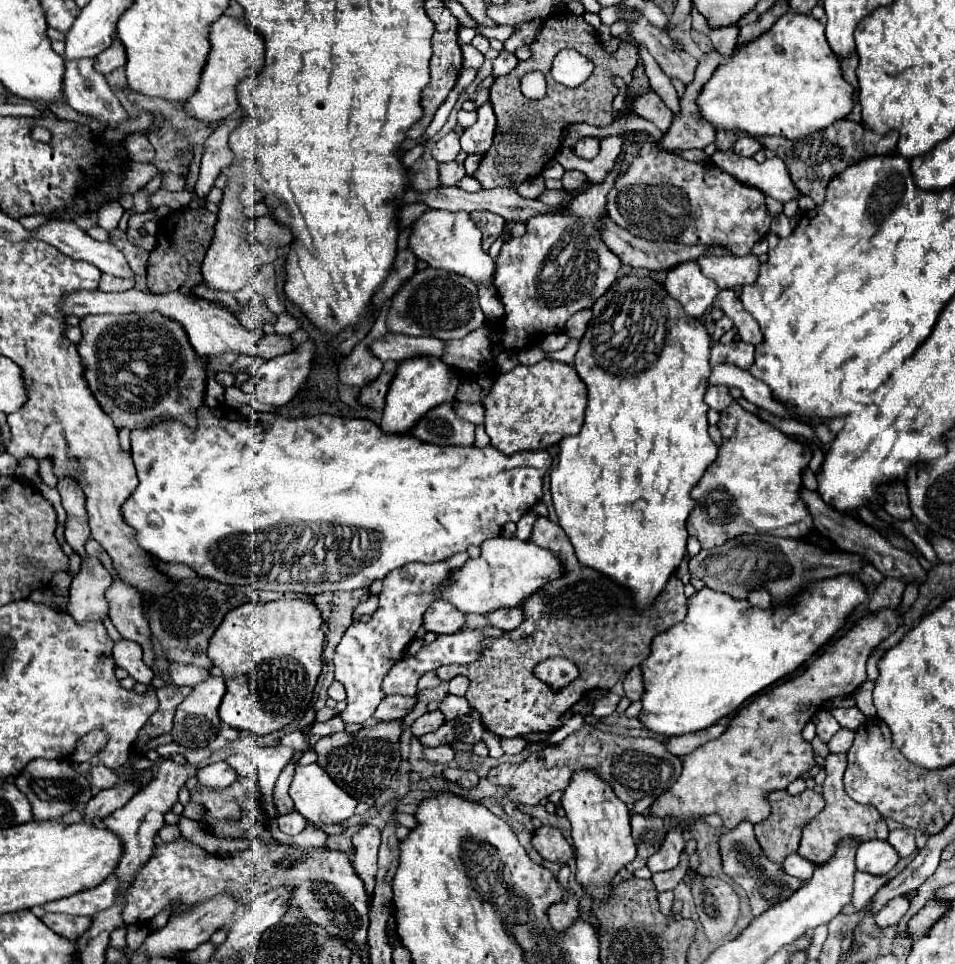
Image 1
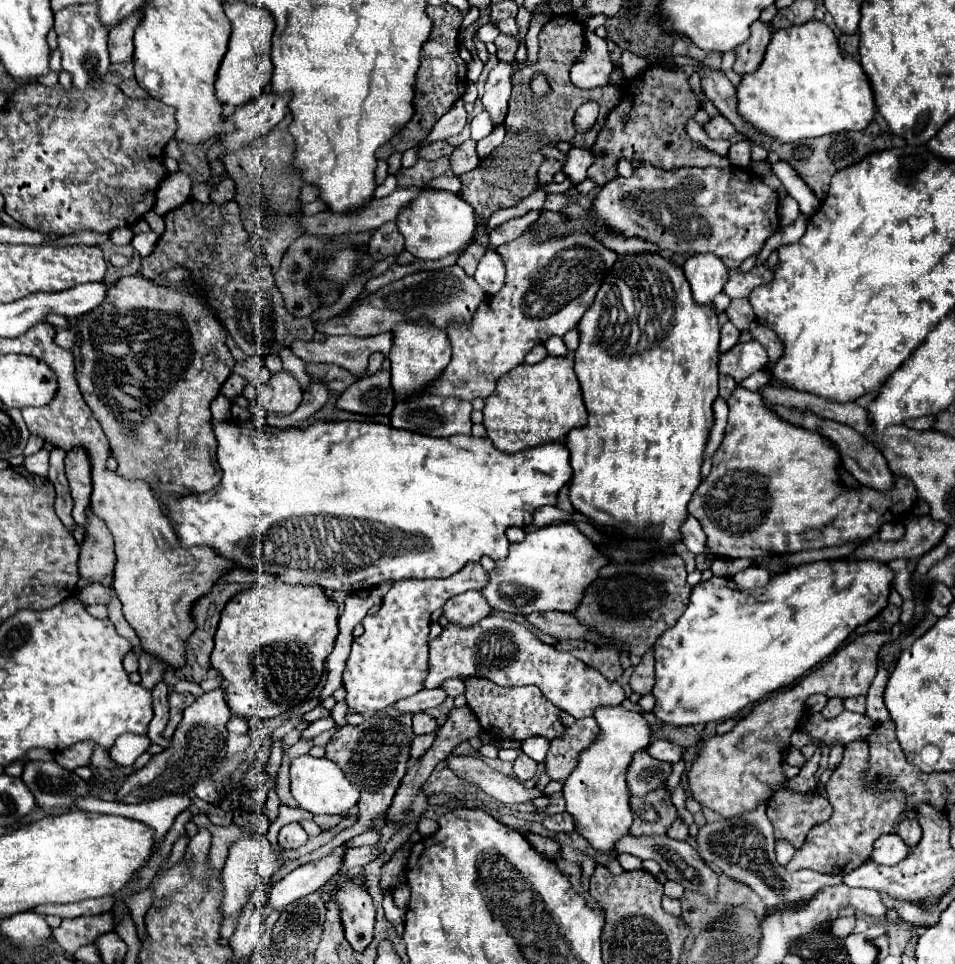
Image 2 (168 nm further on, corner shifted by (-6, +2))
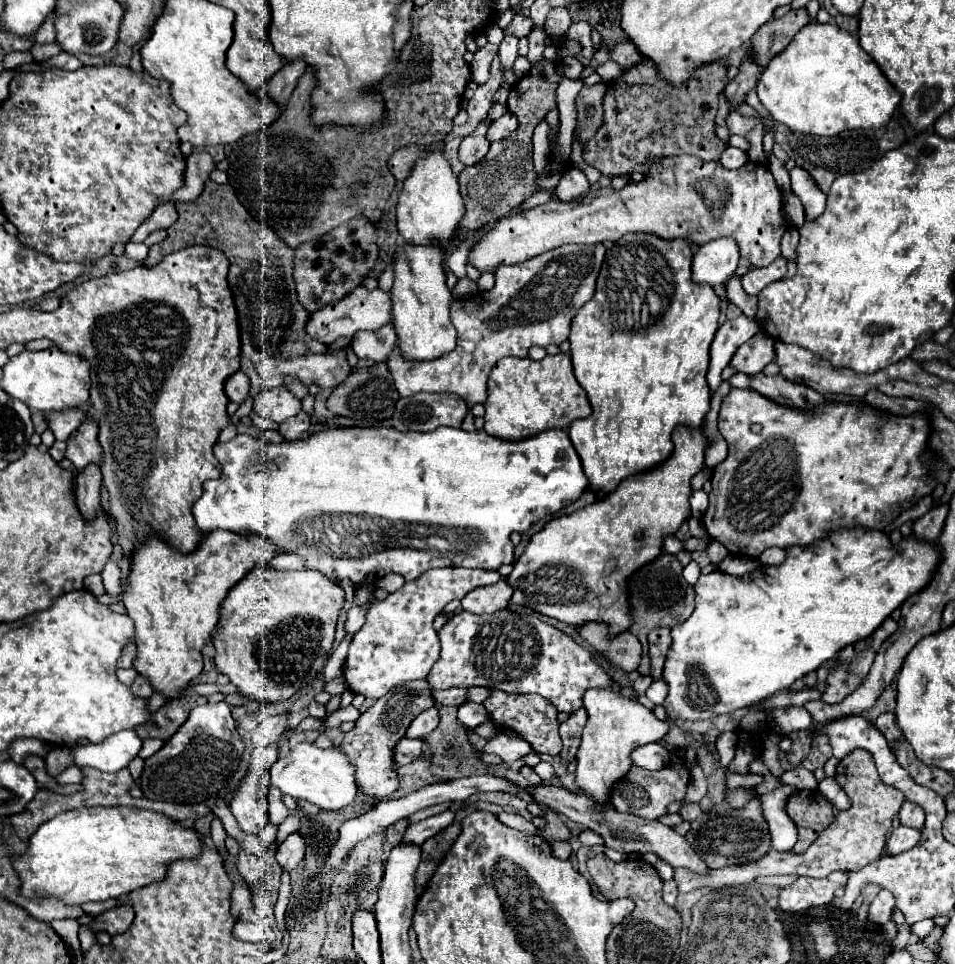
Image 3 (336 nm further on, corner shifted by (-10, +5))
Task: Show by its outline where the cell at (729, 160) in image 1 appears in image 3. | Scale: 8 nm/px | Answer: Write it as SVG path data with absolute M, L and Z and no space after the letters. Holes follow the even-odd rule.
M794 167L790 171L790 185L792 191L800 197L800 201L804 203L804 211L806 211L806 219L816 219L820 217L820 213L824 213L826 207L826 195L818 189L818 185L810 179L810 175L800 169Z

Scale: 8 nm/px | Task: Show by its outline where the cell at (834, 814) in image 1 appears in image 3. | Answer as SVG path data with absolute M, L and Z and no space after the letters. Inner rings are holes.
M854 749L844 759L840 759L836 767L836 781L848 793L852 805L844 811L838 811L832 825L828 825L816 841L804 853L776 853L768 851L760 861L752 865L732 865L712 871L708 877L700 877L688 873L686 869L674 871L674 881L678 883L680 893L690 893L698 887L728 887L728 885L744 885L754 881L760 875L806 875L806 877L828 877L834 871L856 871L864 865L876 861L882 855L886 837L892 829L892 819L900 811L900 805L906 801L900 789L894 789L882 783L878 769L874 765L874 757L870 751Z

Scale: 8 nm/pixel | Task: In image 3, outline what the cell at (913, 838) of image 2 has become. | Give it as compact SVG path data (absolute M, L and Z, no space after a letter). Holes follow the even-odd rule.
M908 801L902 805L898 817L900 817L900 823L906 827L912 827L918 831L924 827L924 811L920 811L918 805L912 805Z

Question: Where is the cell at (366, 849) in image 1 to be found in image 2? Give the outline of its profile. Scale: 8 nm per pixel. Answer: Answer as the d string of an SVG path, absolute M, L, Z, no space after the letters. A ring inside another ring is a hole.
M388 706L386 710L378 712L376 716L370 716L360 726L346 724L344 728L338 728L334 738L326 746L326 758L336 762L344 770L344 774L348 776L348 780L352 784L360 786L358 822L354 826L342 830L340 834L336 834L328 844L320 846L318 850L314 850L314 852L301 856L298 859L287 861L280 871L273 875L268 886L269 888L297 867L324 858L326 854L330 854L332 848L344 844L346 838L354 838L354 836L366 832L366 828L370 824L374 824L378 828L378 832L382 830L384 822L380 818L388 810L388 806L390 806L390 802L392 802L392 798L394 798L394 794L396 794L396 790L398 790L398 786L400 786L400 782L404 778L404 774L406 774L408 760L410 760L410 742L412 742L412 738L414 738L412 714L396 712L394 706Z

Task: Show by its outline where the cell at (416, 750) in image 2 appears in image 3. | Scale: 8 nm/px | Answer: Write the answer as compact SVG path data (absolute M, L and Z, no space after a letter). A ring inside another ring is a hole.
M404 737L398 745L396 745L396 765L408 765L414 759L418 759L422 753L422 739L408 739Z

